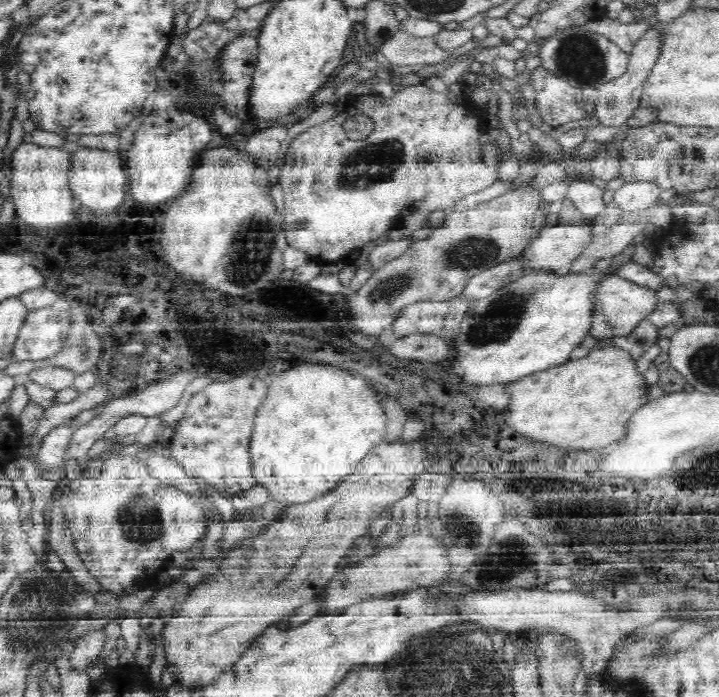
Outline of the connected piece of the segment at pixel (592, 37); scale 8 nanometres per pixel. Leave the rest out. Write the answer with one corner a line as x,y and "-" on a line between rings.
584,25
562,30
560,34
546,39
541,48
542,66
580,89
588,85
600,88
612,80
621,78
627,72
629,54
624,53
607,37
586,30

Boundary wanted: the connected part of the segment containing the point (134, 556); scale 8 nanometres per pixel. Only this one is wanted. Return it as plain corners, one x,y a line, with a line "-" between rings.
133,456
108,457
100,474
95,477
82,477
78,475
75,479
70,480
70,483
64,487
61,494
56,492
52,496
53,502
63,513
63,520
72,533
78,553
84,560
86,567
90,570
90,573
92,573
92,576
100,584
100,588
121,598
126,594
126,590
130,586
150,579
154,572
161,567
162,560
172,557
176,552
192,553
208,533
209,511
206,510
202,502
198,501
194,495
190,495
188,491
184,491
184,489
180,489
176,485
162,483
157,478
148,477
146,472
143,460
136,460

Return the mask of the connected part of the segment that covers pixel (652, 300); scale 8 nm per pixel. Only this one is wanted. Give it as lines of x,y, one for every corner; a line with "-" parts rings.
622,276
606,280
598,288
598,291
600,291
600,294
598,294
598,304
596,304
593,315
594,326
592,326
592,332
589,335
600,342
630,334
640,322
648,319
660,304
658,292
652,287
640,285
640,283

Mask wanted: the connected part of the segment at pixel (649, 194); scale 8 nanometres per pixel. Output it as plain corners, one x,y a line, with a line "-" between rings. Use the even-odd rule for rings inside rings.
626,181
614,194
614,206
627,211
642,210
654,205
662,196
663,190
654,181

